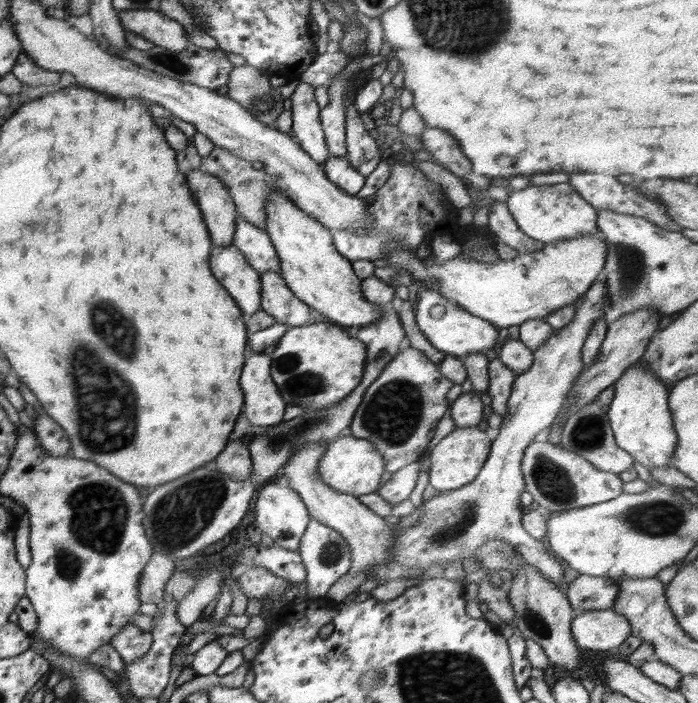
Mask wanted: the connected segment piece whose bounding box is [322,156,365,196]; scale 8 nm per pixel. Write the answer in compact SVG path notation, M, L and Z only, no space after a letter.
M330 156L325 160L322 168L328 180L350 196L356 195L364 186L364 175L360 174L360 171L355 169L347 158Z

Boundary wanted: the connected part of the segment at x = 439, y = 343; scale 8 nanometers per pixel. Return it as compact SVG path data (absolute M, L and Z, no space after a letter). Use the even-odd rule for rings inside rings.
M418 283L420 299L416 306L415 318L418 328L430 344L446 355L463 358L466 354L488 354L498 340L498 328L491 322L470 314L467 310L449 301L437 290L428 289L426 285Z

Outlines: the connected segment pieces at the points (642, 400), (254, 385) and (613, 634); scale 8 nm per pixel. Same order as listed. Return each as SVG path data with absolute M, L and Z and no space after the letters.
M638 360L624 370L624 374L612 387L614 394L607 416L616 445L649 470L671 467L670 458L676 450L678 436L669 410L669 390L664 382L660 382L660 378L656 378L656 374L652 374L650 370L644 370L644 364L640 364Z
M254 352L242 368L243 414L254 426L281 423L287 406L272 380L270 365L270 355Z
M611 608L594 609L574 616L570 629L576 645L591 650L618 652L618 646L633 635L630 621Z

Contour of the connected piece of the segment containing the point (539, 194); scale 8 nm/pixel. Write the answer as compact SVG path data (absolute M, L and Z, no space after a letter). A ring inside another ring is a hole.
M570 183L531 185L512 192L505 204L518 228L540 242L552 243L578 236L602 236L597 225L597 209L587 204Z

